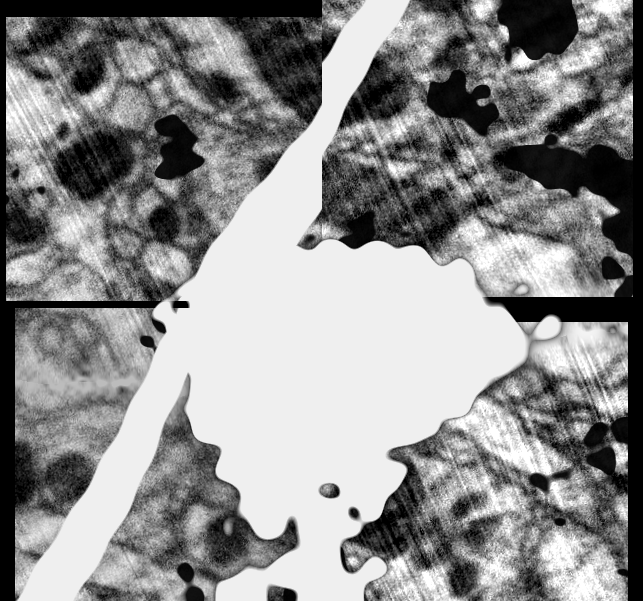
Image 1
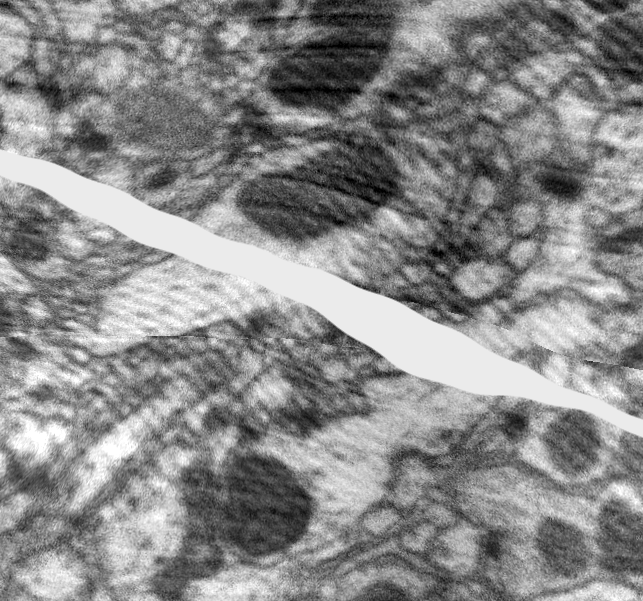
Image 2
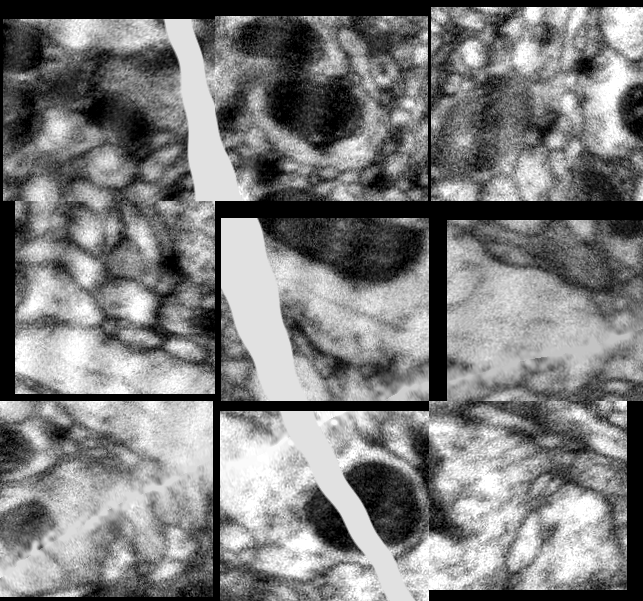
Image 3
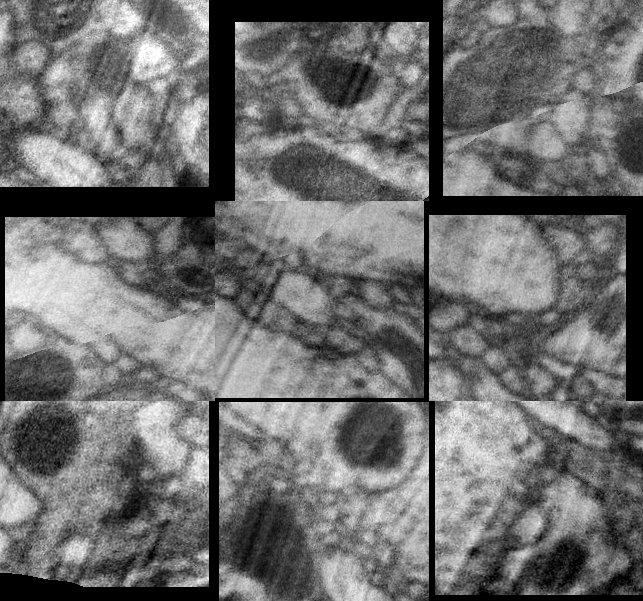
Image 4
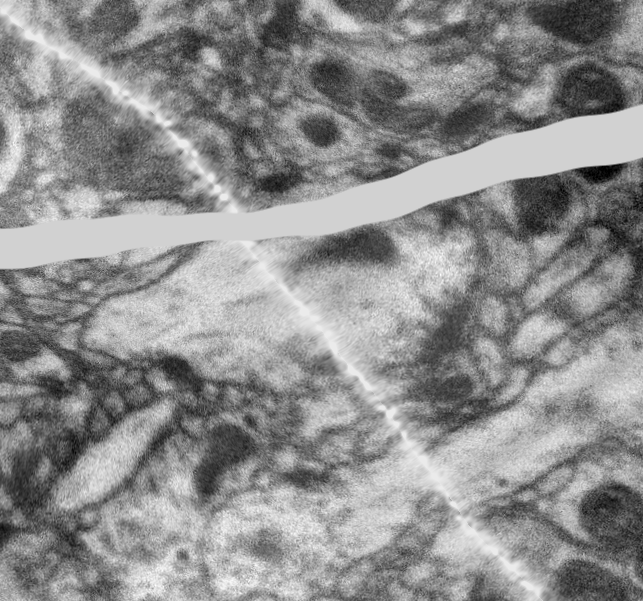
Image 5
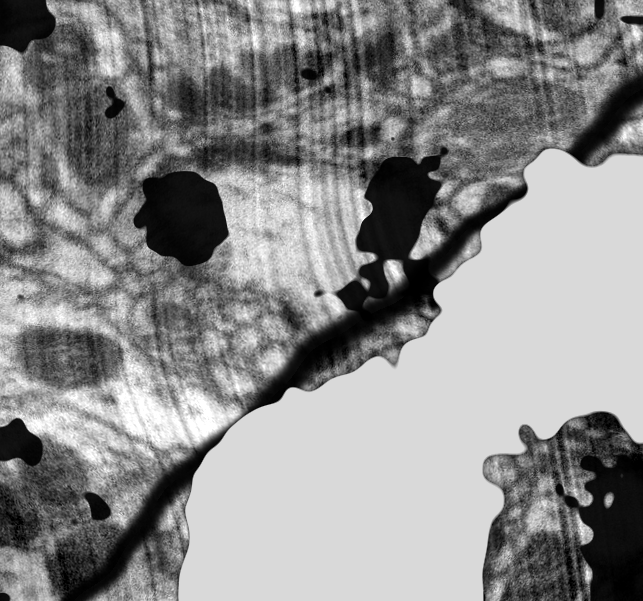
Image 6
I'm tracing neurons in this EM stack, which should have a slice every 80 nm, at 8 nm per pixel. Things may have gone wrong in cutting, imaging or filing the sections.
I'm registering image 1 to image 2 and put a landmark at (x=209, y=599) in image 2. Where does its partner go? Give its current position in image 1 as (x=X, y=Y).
(x=430, y=586)

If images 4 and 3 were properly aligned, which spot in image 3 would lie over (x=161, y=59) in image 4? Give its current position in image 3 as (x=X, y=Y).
(x=119, y=168)

